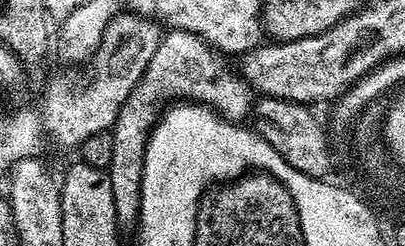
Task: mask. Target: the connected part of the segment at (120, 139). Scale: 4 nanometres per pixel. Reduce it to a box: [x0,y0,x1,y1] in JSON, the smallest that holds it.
[108,29,252,222]

